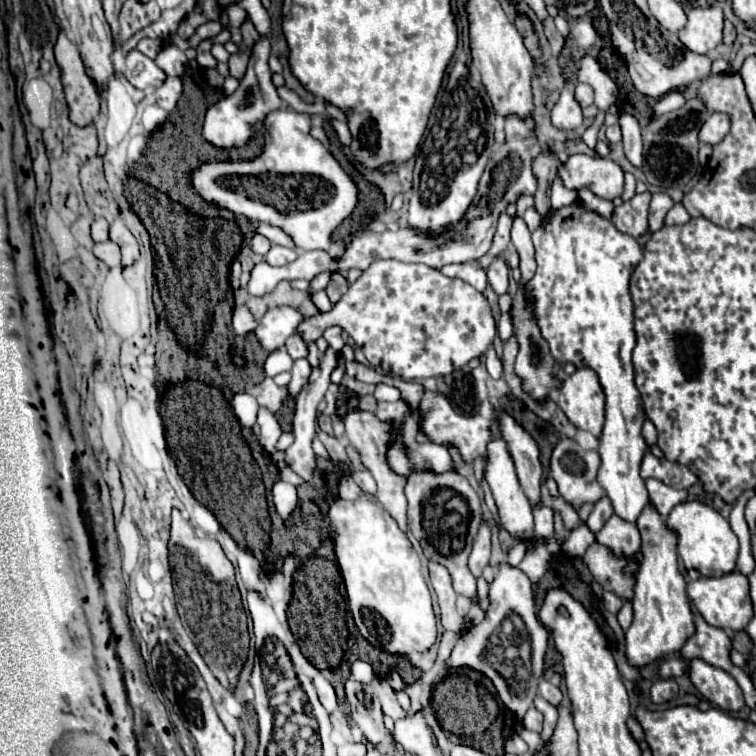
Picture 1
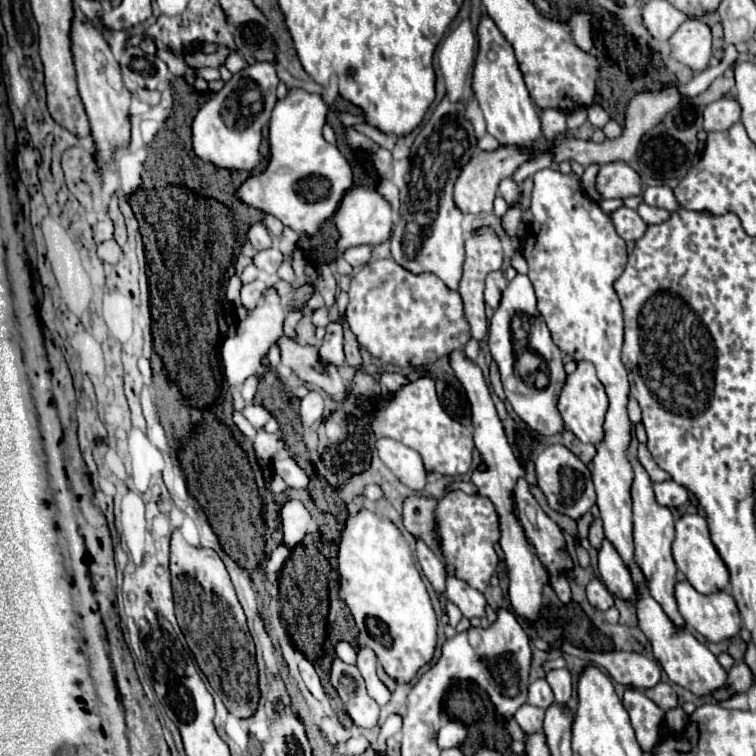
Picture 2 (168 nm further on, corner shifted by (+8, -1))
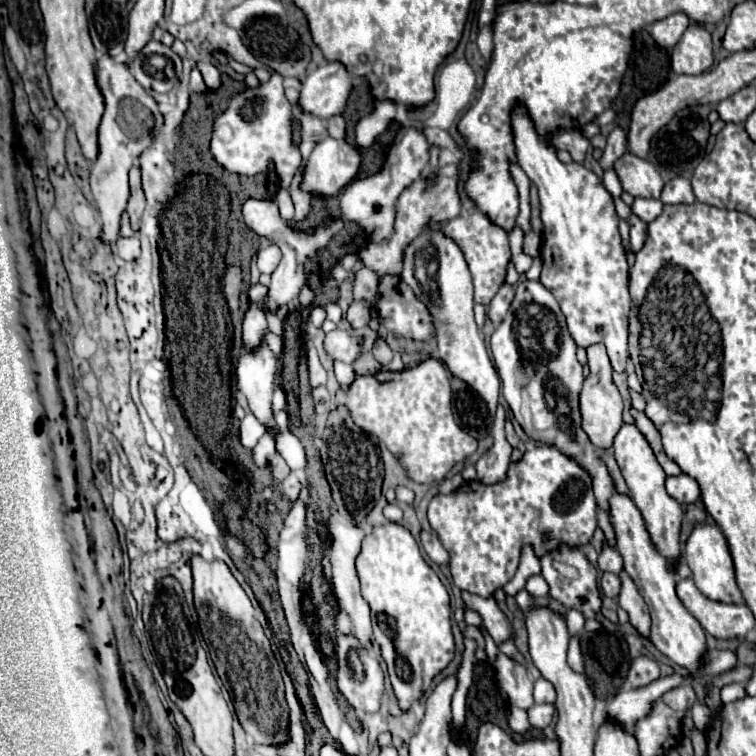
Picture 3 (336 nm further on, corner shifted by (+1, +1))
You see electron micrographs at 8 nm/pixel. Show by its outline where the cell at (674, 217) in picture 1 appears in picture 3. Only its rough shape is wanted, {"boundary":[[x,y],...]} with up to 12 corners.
{"boundary":[[640,199],[632,203],[632,213],[650,223],[662,213],[658,199]]}

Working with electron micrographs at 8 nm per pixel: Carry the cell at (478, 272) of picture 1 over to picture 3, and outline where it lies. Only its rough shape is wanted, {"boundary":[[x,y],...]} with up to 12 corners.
{"boundary":[[472,211],[442,225],[488,305],[506,279],[508,235]]}

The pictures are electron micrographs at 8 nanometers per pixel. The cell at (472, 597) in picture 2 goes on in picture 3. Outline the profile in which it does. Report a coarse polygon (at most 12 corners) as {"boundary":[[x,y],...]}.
{"boundary":[[462,593],[496,645],[516,637],[494,597]]}

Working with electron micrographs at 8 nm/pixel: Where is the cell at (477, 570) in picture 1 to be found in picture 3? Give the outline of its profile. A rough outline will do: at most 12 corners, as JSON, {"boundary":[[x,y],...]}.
{"boundary":[[536,445],[504,481],[436,495],[454,583],[490,597],[596,529],[592,481]]}

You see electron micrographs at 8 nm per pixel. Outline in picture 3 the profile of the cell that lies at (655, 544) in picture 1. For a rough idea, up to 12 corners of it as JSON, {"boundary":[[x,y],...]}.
{"boundary":[[636,425],[614,457],[656,549],[676,569],[684,511]]}

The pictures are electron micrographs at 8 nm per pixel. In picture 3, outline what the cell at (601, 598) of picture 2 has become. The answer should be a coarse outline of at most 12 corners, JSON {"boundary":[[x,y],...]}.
{"boundary":[[604,573],[600,579],[602,593],[616,597],[620,593],[620,577]]}

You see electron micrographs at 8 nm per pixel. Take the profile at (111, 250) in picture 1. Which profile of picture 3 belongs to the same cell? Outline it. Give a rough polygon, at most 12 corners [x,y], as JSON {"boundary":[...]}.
{"boundary":[[120,237],[116,243],[120,257],[138,259],[140,241]]}

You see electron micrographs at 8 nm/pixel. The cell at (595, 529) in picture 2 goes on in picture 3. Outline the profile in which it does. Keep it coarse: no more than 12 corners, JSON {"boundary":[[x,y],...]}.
{"boundary":[[608,547],[598,557],[602,571],[620,573],[624,569],[622,555]]}

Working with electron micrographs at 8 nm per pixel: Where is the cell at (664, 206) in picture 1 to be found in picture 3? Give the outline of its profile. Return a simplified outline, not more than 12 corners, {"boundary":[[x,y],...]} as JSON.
{"boundary":[[690,179],[664,185],[662,203],[694,203]]}

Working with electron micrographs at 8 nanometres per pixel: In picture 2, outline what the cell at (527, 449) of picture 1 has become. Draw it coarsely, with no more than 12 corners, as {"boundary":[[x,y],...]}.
{"boundary":[[519,477],[515,501],[525,535],[549,573],[571,567],[559,525]]}

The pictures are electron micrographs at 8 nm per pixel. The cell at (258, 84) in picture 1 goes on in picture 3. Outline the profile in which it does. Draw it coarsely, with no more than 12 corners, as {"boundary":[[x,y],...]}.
{"boundary":[[280,73],[230,99],[212,155],[288,189],[302,155]]}

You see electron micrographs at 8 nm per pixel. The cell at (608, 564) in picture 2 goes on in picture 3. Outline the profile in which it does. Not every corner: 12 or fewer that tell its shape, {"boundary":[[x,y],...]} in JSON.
{"boundary":[[622,571],[620,607],[640,637],[650,639],[648,605]]}

